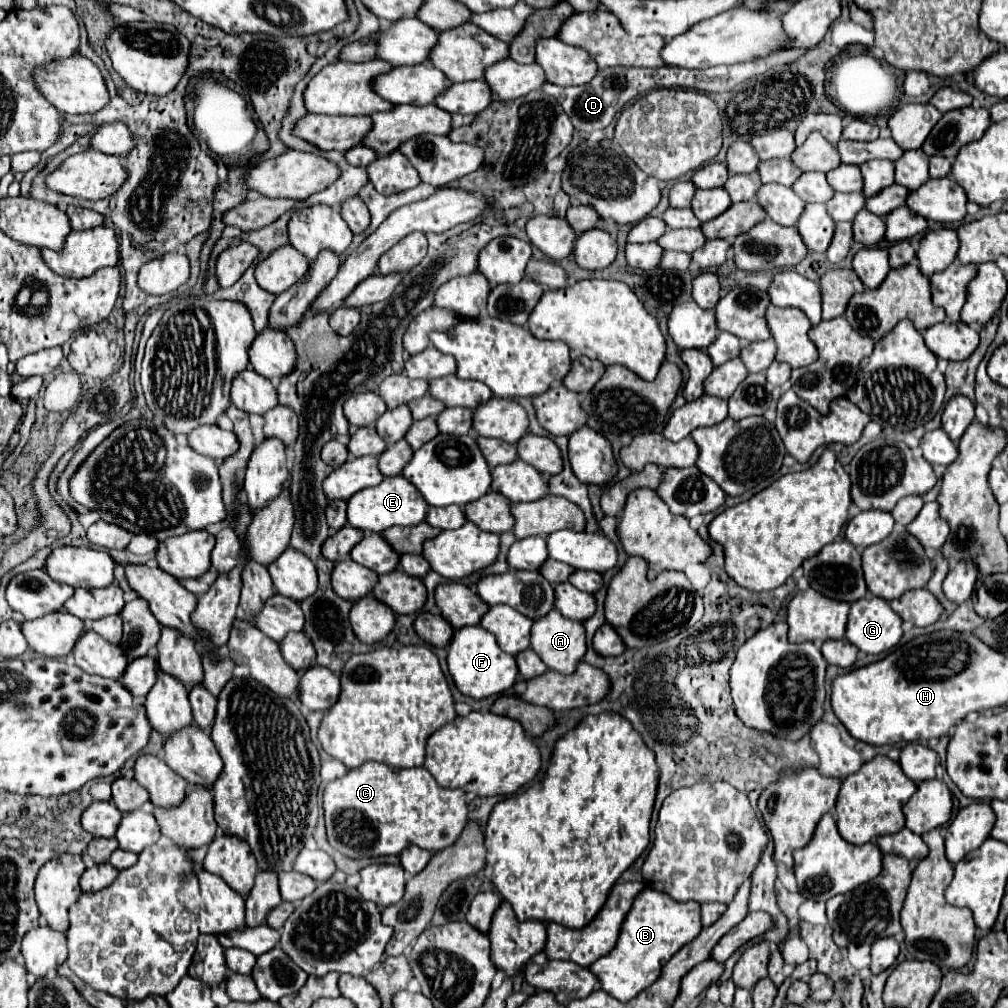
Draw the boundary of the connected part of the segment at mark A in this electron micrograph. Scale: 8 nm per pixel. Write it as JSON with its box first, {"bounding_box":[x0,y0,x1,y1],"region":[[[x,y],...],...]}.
{"bounding_box":[531,610,587,674],"region":[[[551,610],[533,622],[531,648],[551,670],[571,674],[587,652],[585,628],[581,622],[561,616],[559,610]]]}

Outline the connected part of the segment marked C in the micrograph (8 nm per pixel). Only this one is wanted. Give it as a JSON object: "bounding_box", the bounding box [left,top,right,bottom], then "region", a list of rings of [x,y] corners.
{"bounding_box":[323,762,469,858],"region":[[[367,762],[361,768],[349,770],[343,778],[327,784],[323,794],[327,838],[335,850],[347,858],[379,858],[379,856],[399,856],[405,846],[415,844],[419,848],[437,852],[451,846],[467,824],[469,800],[463,790],[443,788],[435,782],[427,768],[391,768],[387,764]]]}

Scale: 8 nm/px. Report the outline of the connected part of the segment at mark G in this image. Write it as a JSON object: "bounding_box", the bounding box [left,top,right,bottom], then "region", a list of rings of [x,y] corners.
{"bounding_box":[845,596,903,654],"region":[[[865,596],[851,604],[845,638],[865,654],[881,654],[901,640],[901,624],[903,620],[891,610],[887,600]]]}

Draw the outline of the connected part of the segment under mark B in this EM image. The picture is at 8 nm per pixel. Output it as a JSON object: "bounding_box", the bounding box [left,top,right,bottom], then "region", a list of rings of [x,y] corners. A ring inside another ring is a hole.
{"bounding_box":[589,888,701,1002],"region":[[[645,888],[639,898],[635,898],[615,948],[607,956],[601,956],[597,962],[593,962],[589,970],[599,978],[605,992],[609,992],[619,1002],[629,1002],[661,976],[661,970],[669,958],[687,942],[691,942],[701,932],[701,928],[697,902],[677,902],[665,892]]]}

